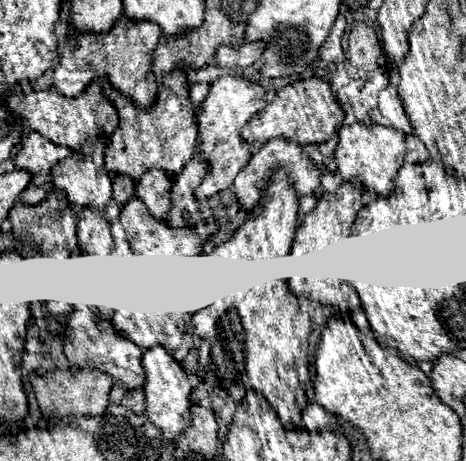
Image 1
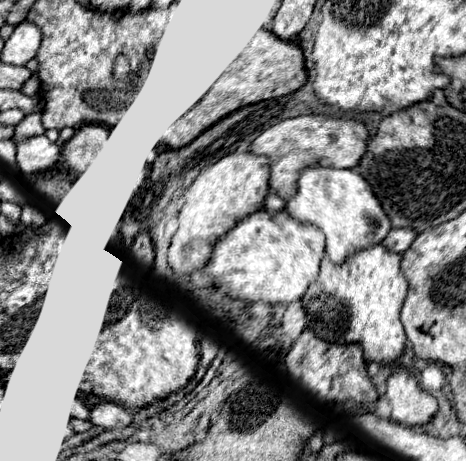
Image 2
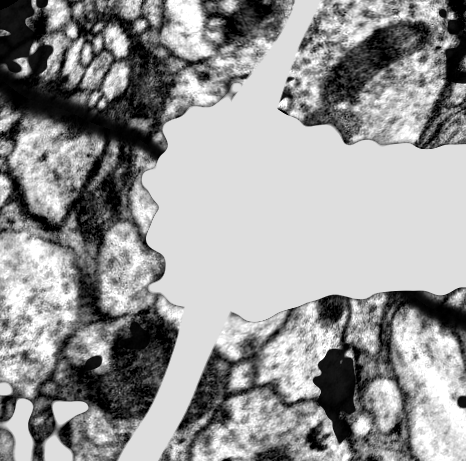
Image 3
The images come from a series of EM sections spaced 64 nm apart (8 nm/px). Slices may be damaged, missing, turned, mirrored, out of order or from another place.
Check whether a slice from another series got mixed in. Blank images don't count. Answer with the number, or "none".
1

